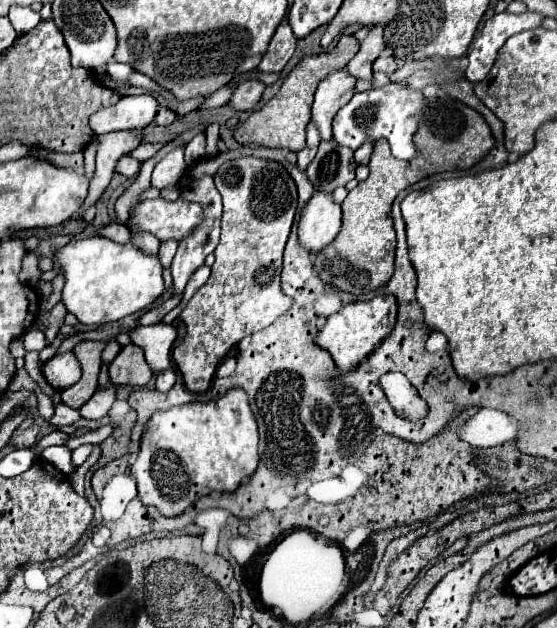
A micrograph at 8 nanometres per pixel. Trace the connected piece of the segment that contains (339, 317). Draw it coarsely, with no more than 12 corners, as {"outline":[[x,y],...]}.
{"outline":[[395,295],[343,305],[315,343],[351,371],[395,327]]}

